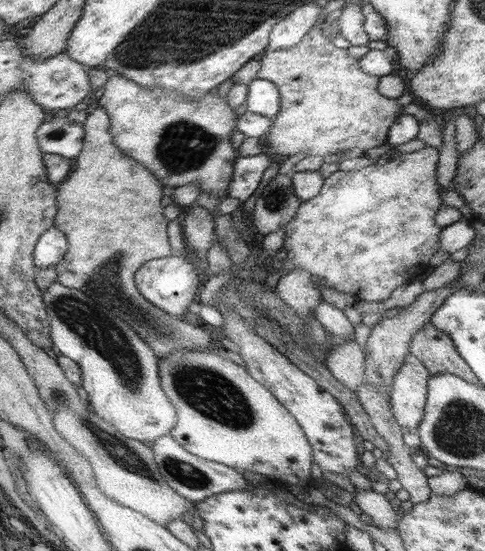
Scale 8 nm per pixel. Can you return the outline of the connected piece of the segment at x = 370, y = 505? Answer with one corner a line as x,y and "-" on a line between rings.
355,488
356,493
352,497
359,504
367,516
371,518
371,524
379,527
381,530
398,529
399,521
412,511
414,504
411,501
403,503
403,511
397,513
395,507
389,503
390,498
387,495
377,493
373,490

